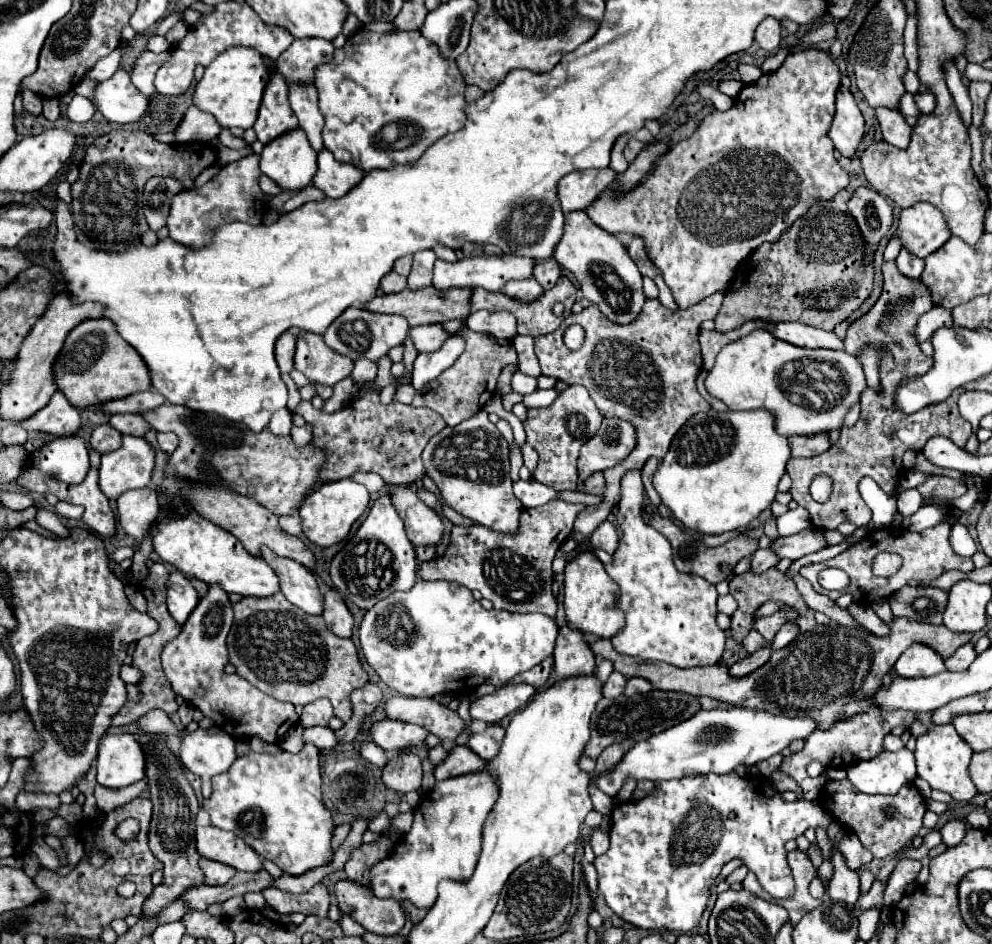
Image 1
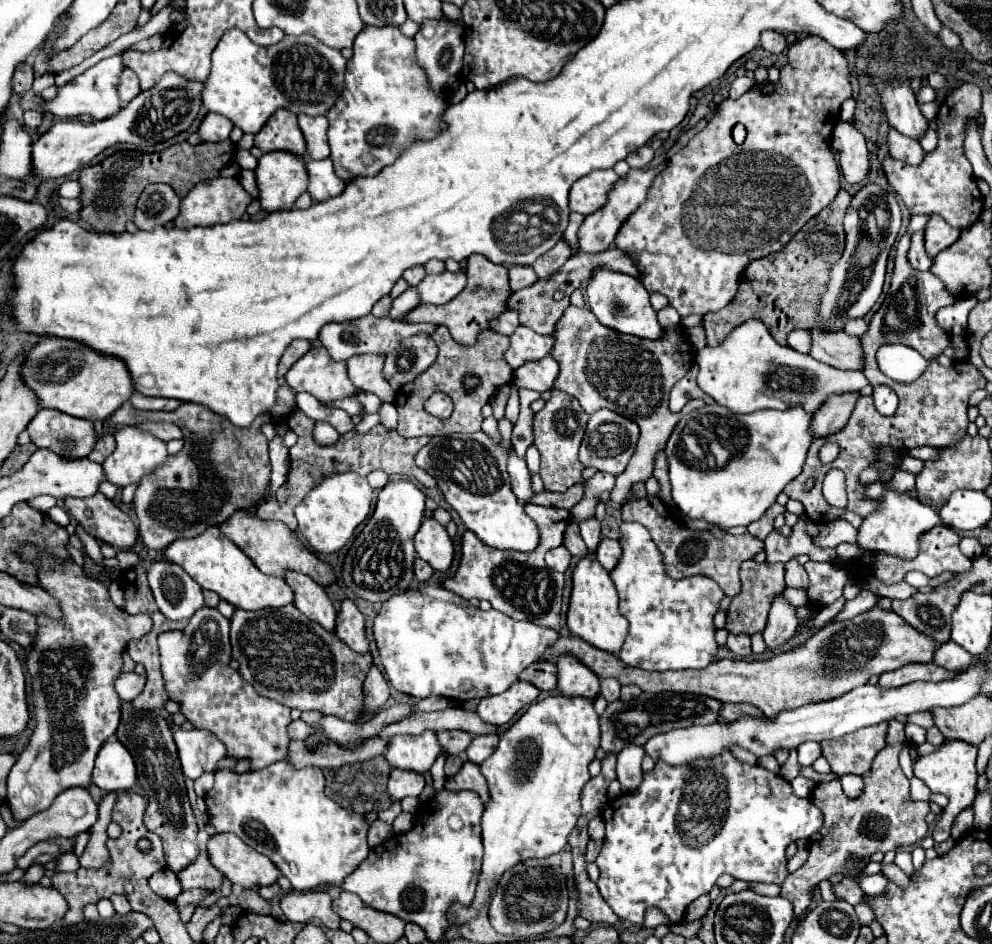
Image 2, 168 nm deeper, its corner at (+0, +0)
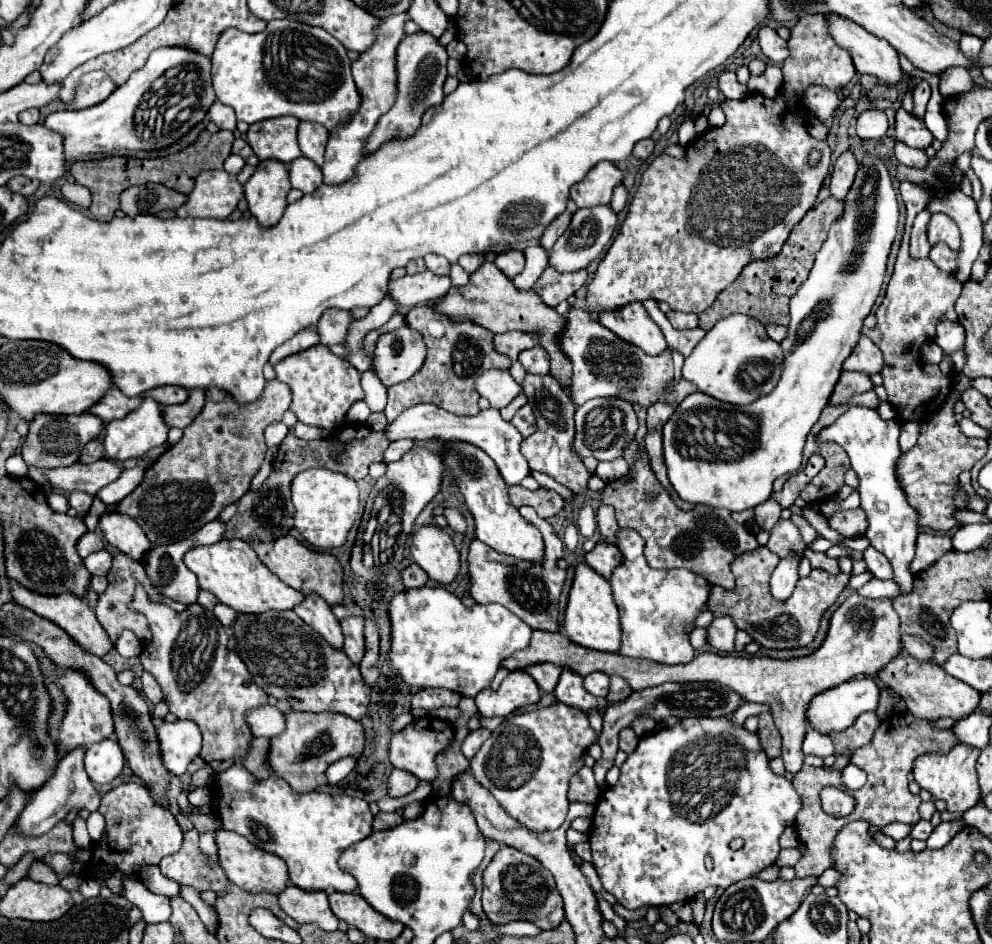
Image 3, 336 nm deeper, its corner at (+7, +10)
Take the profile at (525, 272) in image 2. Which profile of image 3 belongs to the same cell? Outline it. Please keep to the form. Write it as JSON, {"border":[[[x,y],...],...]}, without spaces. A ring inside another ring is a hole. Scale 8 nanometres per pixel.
{"border":[[[517,250],[501,252],[501,254],[497,254],[495,264],[507,278],[515,278],[525,268],[525,256],[523,256],[523,252],[517,252]]]}

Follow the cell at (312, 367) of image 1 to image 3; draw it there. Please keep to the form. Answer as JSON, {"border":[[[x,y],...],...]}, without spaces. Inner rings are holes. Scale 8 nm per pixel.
{"border":[[[323,344],[283,358],[275,364],[275,374],[277,380],[285,382],[291,388],[293,402],[289,410],[297,416],[299,422],[309,426],[333,430],[343,422],[349,408],[357,400],[363,400],[363,390],[359,384],[361,374],[345,358],[331,354],[329,348]]]}

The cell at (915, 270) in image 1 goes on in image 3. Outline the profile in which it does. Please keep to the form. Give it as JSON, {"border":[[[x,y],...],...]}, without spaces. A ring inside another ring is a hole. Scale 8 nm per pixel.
{"border":[[[923,210],[917,218],[915,218],[915,224],[913,224],[913,230],[911,230],[911,256],[913,258],[923,258],[923,256],[929,256],[929,242],[927,242],[927,224],[929,224],[929,218],[931,214],[927,210]]]}

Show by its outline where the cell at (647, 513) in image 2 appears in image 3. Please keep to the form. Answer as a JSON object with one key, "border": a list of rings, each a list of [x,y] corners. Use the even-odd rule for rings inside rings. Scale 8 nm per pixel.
{"border":[[[647,452],[635,454],[635,466],[623,478],[607,484],[601,492],[601,502],[615,508],[615,518],[621,528],[631,528],[645,540],[645,558],[651,568],[687,568],[703,576],[711,586],[723,586],[731,590],[735,578],[731,574],[731,562],[751,550],[759,548],[759,542],[747,526],[737,524],[729,510],[713,506],[695,506],[693,510],[681,510],[671,494],[657,480]]]}

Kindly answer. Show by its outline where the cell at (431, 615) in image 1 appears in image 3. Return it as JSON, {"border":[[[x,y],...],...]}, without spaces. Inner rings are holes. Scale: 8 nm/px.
{"border":[[[421,588],[399,592],[389,604],[391,616],[391,664],[399,670],[403,680],[409,686],[417,688],[445,688],[459,692],[463,696],[475,698],[483,688],[487,688],[499,670],[501,662],[517,650],[527,648],[531,638],[531,628],[511,614],[501,604],[473,604],[471,608],[463,606],[455,594],[449,594],[445,588]]]}

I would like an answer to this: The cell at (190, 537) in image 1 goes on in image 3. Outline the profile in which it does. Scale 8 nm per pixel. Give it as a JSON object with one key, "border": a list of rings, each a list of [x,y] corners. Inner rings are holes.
{"border":[[[221,540],[211,546],[197,546],[185,554],[185,566],[197,576],[199,588],[217,596],[217,600],[237,614],[263,614],[267,610],[293,610],[303,602],[303,594],[281,582],[253,552],[247,542]]]}

